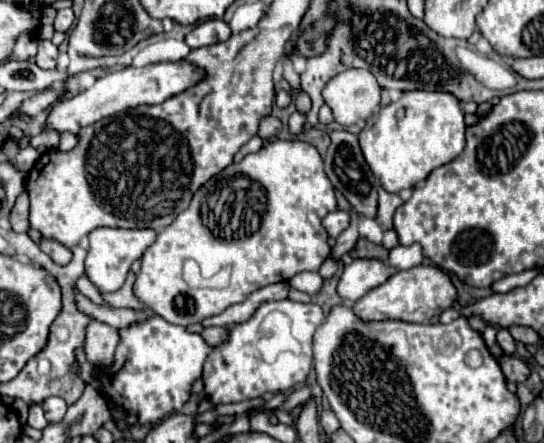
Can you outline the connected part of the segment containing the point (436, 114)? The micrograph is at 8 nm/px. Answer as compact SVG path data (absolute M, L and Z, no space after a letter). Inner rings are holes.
M413 90L403 92L397 102L379 110L379 114L359 132L359 146L387 192L399 192L423 182L431 170L457 158L465 148L466 125L461 104L453 94Z

